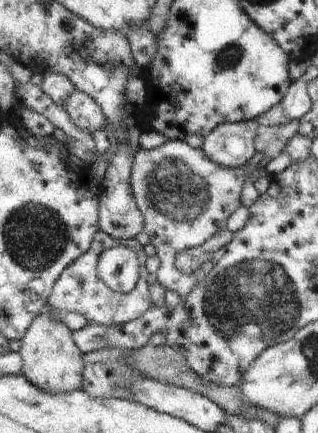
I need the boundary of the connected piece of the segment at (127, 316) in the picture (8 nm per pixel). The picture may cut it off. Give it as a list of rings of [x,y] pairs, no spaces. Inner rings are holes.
[[[100,230],[96,234],[96,240],[92,242],[92,248],[87,253],[80,256],[65,272],[60,276],[54,286],[51,296],[48,298],[48,304],[57,312],[77,312],[85,315],[89,322],[96,325],[111,326],[111,324],[127,324],[128,322],[137,320],[144,316],[149,309],[152,308],[151,292],[149,292],[149,284],[147,284],[147,276],[149,276],[146,267],[148,256],[145,254],[145,248],[137,242],[136,239],[117,240],[115,237],[109,236],[106,232]],[[126,246],[132,248],[140,258],[141,276],[139,286],[135,291],[130,293],[118,293],[109,288],[105,282],[99,278],[97,267],[100,256],[109,249]]]

